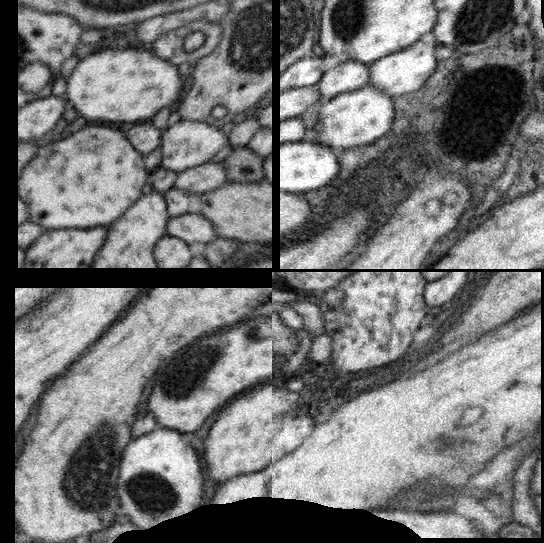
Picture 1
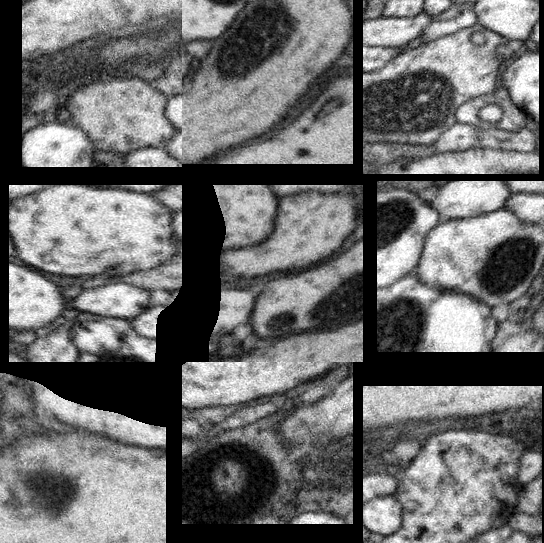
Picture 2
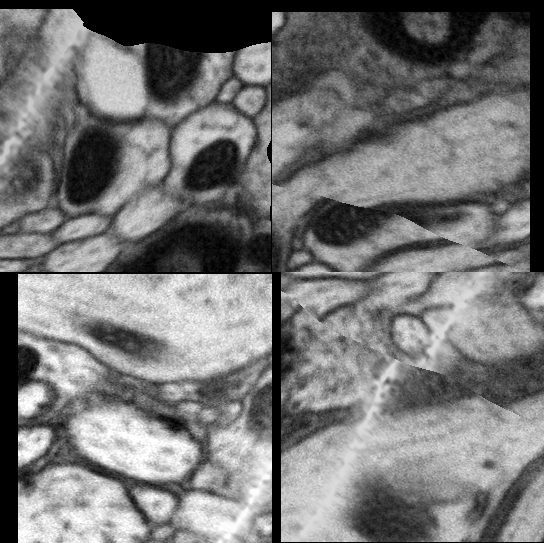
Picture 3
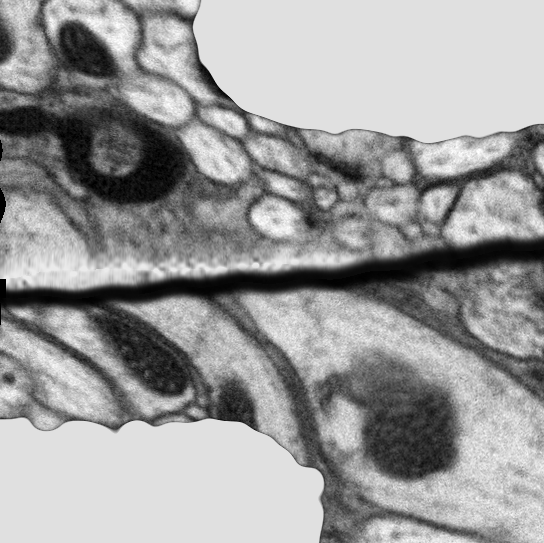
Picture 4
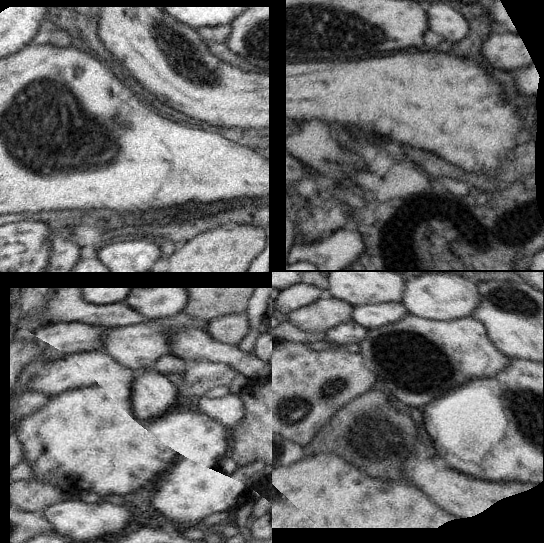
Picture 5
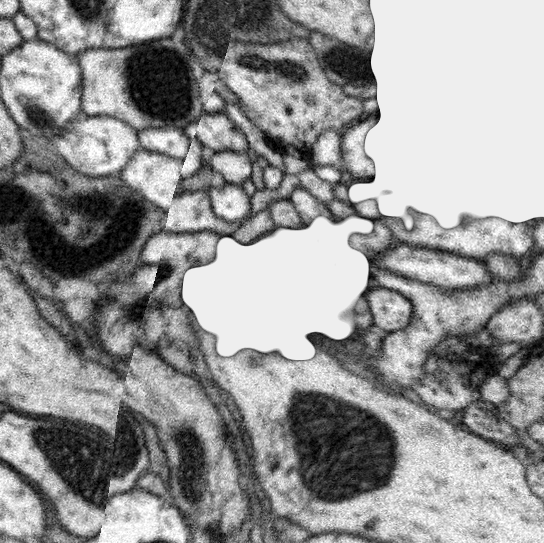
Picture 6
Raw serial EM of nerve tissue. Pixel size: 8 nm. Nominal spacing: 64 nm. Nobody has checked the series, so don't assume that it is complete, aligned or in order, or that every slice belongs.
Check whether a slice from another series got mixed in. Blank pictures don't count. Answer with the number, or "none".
none

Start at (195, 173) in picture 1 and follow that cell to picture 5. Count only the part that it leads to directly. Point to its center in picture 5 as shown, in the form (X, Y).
(230, 328)

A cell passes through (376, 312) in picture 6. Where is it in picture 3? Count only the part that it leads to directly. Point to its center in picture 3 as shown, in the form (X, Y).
(407, 331)

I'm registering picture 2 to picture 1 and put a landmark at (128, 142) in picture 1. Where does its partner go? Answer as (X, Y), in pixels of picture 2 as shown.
(16, 247)

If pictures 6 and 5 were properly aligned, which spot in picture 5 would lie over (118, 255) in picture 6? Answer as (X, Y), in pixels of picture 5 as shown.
(386, 228)

